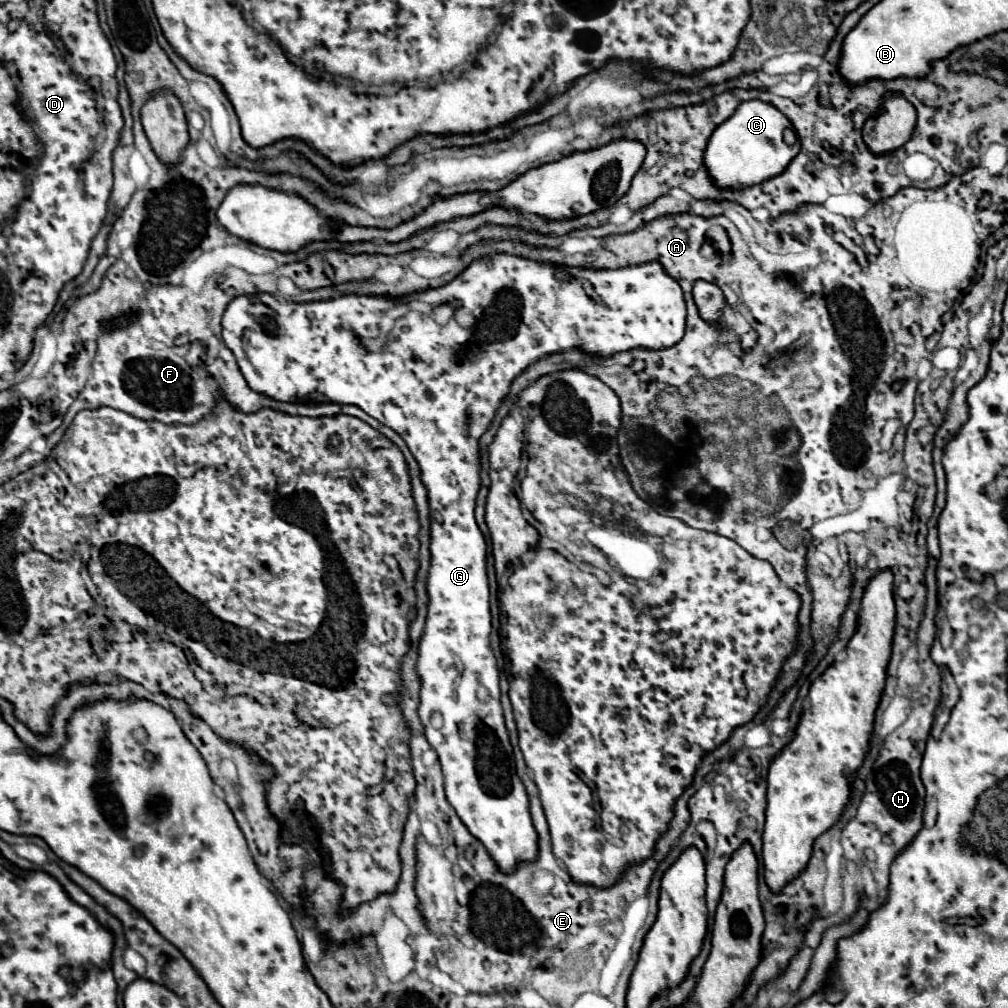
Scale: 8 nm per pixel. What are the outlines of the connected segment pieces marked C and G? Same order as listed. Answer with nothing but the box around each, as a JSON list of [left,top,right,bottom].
[[704,99,800,189],[222,253,686,871]]

